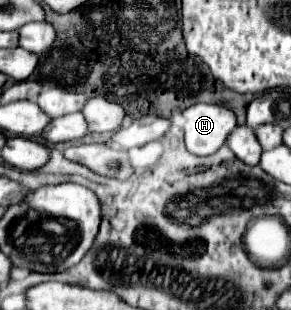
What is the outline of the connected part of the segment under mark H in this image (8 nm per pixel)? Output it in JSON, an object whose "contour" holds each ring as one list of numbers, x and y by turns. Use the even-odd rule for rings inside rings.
{"contour":[[196,103,182,111,184,143,194,155,216,153,230,131,236,127,236,115,222,105]]}

